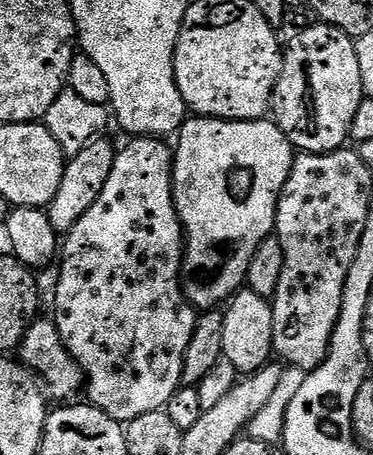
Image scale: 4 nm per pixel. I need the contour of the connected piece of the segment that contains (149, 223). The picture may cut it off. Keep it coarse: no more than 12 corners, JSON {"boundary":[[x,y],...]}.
{"boundary":[[132,137],[63,236],[49,400],[121,425],[181,386],[173,148]]}

